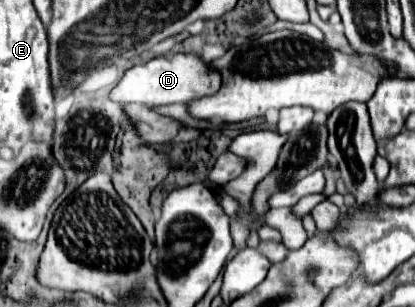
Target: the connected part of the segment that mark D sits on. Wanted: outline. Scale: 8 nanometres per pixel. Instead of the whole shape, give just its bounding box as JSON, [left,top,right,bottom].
[111,54,221,108]

